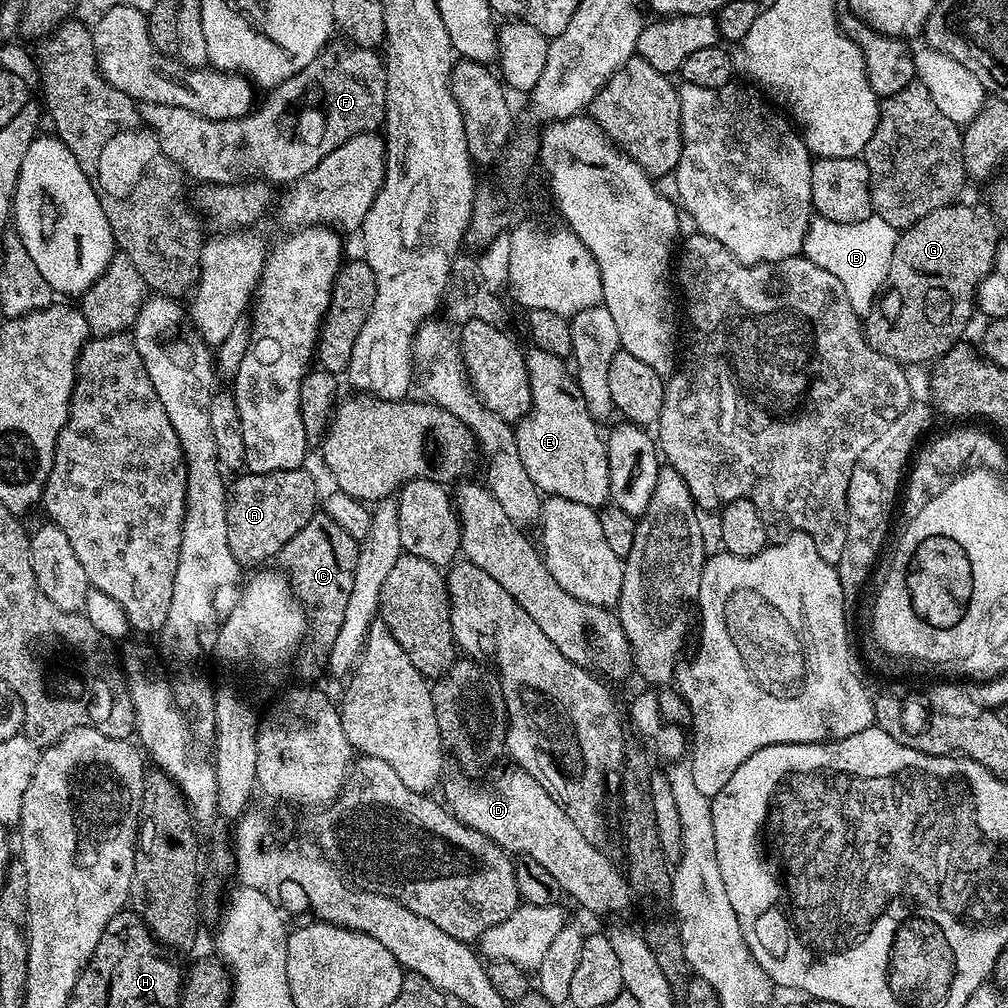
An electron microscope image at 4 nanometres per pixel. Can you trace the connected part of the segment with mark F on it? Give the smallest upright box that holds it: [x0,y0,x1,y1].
[140,43,386,186]

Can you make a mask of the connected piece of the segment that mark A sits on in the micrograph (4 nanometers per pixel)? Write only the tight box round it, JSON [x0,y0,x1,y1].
[226,466,318,566]

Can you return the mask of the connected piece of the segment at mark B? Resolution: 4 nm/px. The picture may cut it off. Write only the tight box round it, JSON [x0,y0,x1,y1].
[803,214,897,314]

